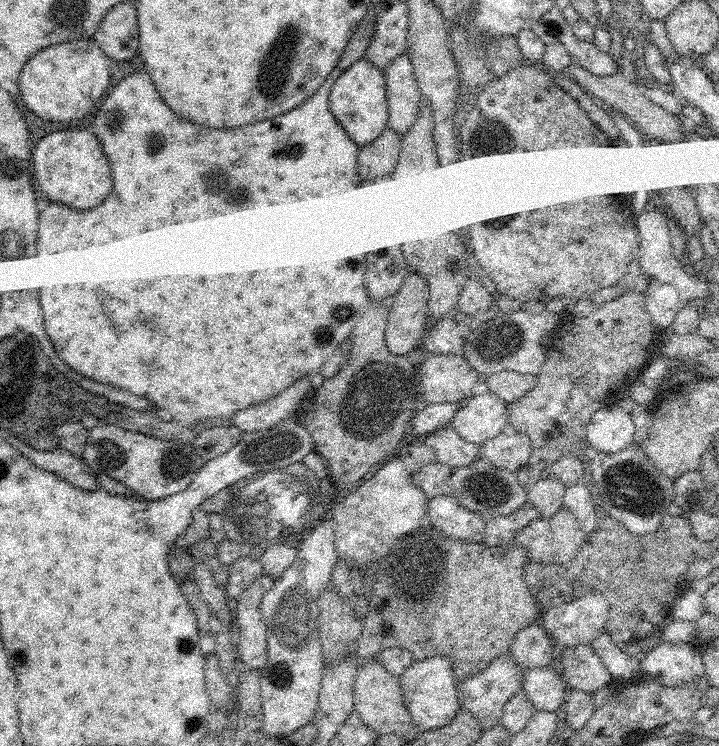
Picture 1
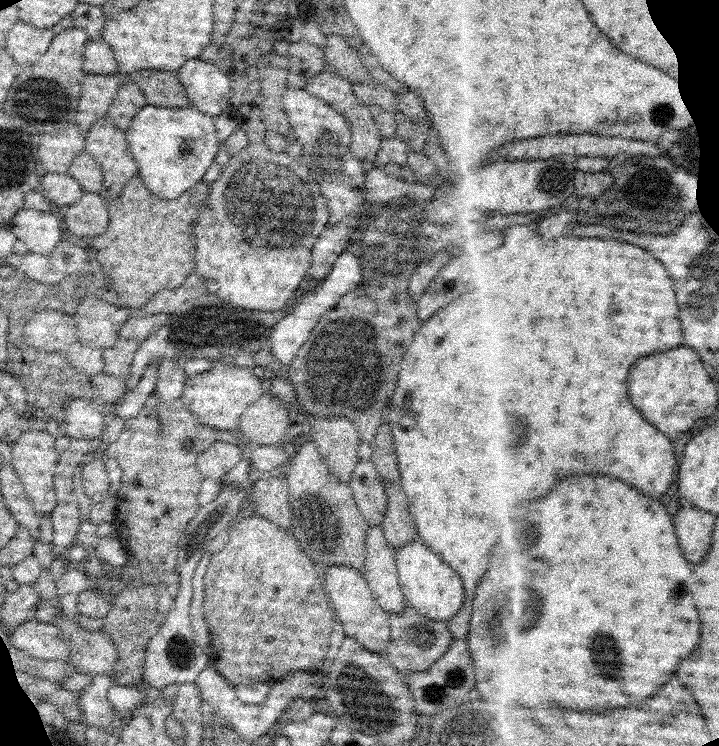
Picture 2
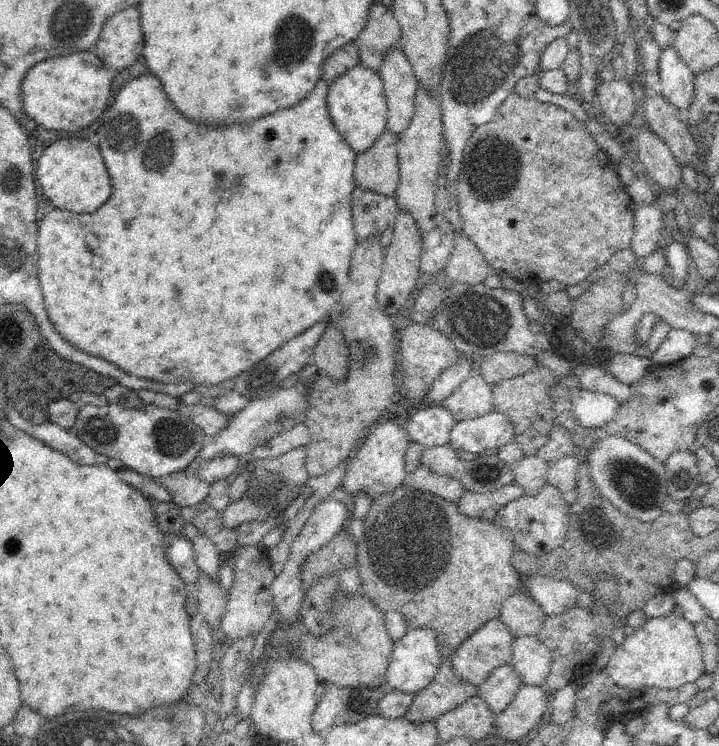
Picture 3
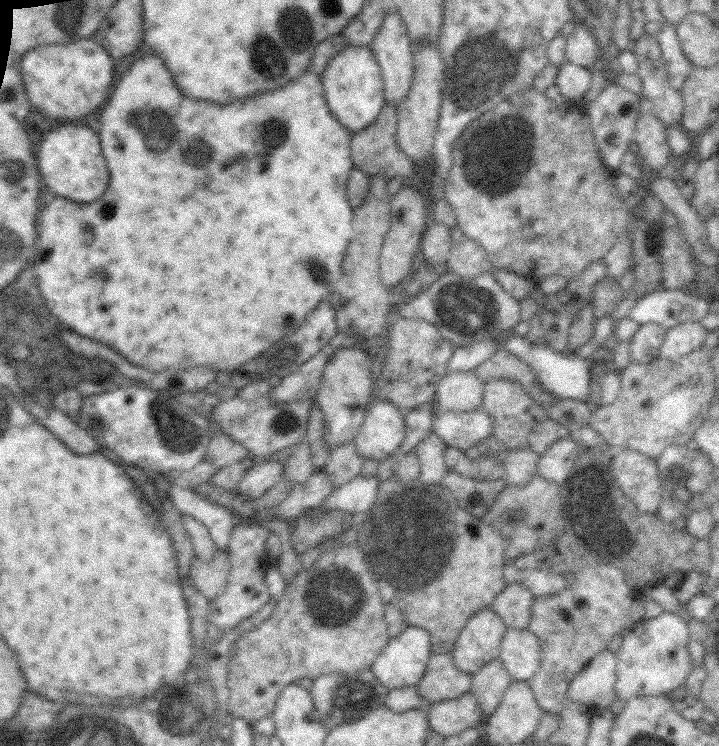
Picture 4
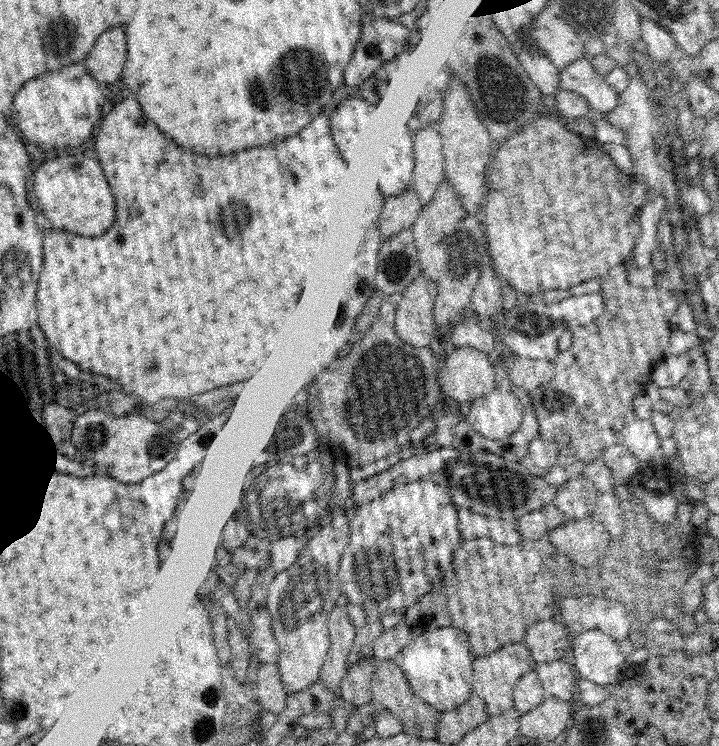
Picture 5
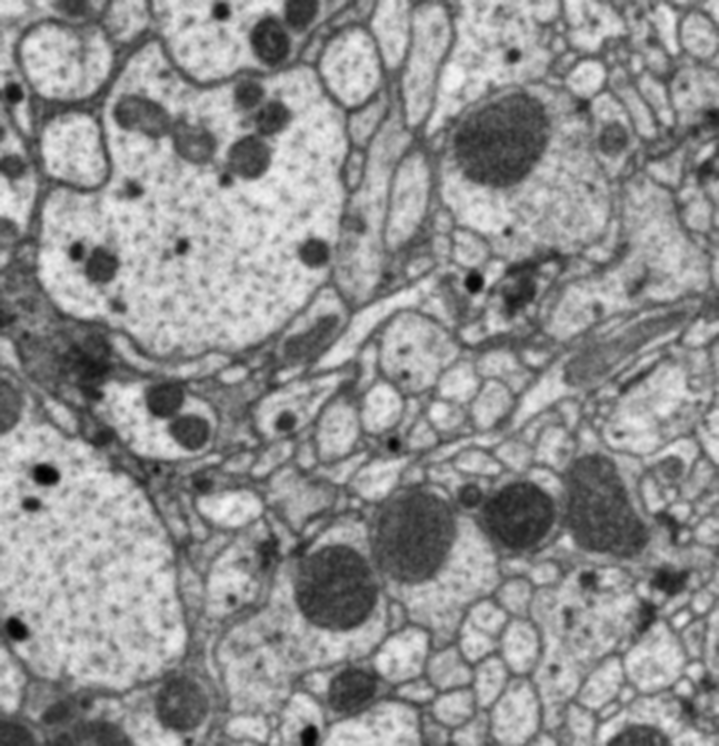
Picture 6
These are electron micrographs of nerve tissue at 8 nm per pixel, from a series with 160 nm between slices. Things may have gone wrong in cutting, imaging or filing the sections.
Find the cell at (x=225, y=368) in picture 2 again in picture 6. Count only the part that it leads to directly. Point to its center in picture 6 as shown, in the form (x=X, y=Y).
(x=460, y=384)

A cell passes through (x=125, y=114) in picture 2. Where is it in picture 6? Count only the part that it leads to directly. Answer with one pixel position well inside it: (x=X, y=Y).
(x=447, y=671)

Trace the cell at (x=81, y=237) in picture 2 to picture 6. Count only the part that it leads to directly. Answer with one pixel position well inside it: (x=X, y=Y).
(x=514, y=595)

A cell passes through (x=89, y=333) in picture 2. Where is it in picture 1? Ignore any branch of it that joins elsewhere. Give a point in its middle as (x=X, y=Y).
(x=559, y=540)

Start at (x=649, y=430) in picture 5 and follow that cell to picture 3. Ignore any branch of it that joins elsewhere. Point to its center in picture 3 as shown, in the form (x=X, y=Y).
(x=593, y=409)

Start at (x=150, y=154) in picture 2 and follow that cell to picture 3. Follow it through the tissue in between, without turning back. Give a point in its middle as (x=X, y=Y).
(x=417, y=659)

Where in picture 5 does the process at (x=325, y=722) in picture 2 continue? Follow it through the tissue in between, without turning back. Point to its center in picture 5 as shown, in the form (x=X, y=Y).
(x=579, y=77)

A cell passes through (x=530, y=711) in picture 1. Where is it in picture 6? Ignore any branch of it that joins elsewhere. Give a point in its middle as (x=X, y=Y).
(x=491, y=676)

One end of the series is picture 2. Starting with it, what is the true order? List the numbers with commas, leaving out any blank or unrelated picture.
2, 5, 1, 3, 4, 6

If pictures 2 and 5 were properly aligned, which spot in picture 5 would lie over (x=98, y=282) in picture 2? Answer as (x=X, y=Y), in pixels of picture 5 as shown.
(x=569, y=586)

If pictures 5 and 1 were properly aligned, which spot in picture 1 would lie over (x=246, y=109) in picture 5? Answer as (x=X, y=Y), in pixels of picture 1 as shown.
(x=260, y=106)

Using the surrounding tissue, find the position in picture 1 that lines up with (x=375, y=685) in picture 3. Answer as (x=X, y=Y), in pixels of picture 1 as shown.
(x=379, y=714)

